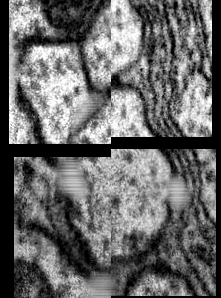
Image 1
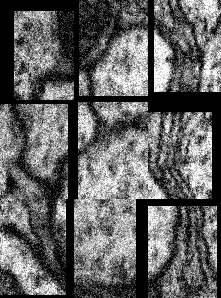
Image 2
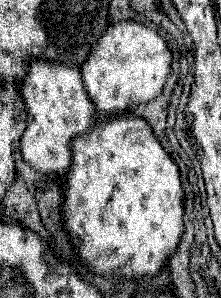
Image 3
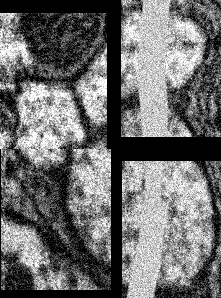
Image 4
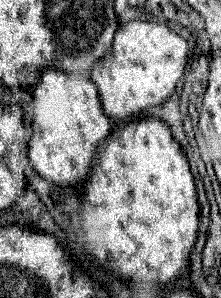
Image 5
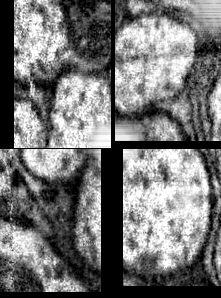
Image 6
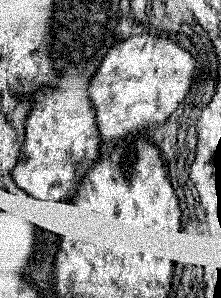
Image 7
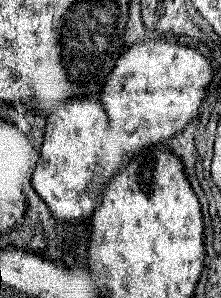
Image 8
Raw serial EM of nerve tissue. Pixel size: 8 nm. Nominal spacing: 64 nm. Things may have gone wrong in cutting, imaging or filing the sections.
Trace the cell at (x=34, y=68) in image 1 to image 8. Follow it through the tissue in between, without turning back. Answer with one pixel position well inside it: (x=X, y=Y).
(x=77, y=159)

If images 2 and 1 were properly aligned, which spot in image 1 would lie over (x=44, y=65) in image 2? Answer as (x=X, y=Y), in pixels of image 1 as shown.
(x=27, y=35)

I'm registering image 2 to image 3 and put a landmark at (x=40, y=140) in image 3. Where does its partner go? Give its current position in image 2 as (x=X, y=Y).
(x=36, y=155)

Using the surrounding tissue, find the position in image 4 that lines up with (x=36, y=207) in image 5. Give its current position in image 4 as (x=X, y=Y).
(x=18, y=196)

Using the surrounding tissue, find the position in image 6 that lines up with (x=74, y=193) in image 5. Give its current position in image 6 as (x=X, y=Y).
(x=64, y=185)

